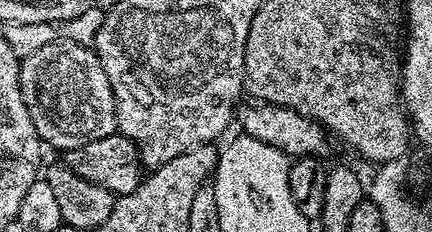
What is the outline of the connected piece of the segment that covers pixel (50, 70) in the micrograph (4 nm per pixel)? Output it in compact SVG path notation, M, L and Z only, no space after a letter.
M64 41L44 45L37 53L21 59L19 84L21 97L25 97L25 109L29 109L29 117L33 117L33 125L46 146L48 143L51 147L60 147L60 152L66 153L89 141L116 134L113 89L101 61L92 48Z

